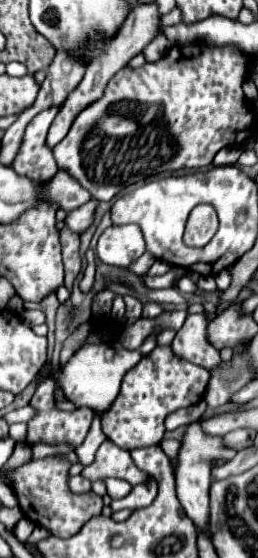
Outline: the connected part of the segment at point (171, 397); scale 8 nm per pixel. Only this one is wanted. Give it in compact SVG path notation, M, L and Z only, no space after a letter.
M168 346L154 348L132 370L128 370L126 378L122 380L122 390L118 398L102 416L101 426L106 438L124 450L160 444L166 432L164 418L178 408L198 404L204 396L208 378L208 370L174 356Z

